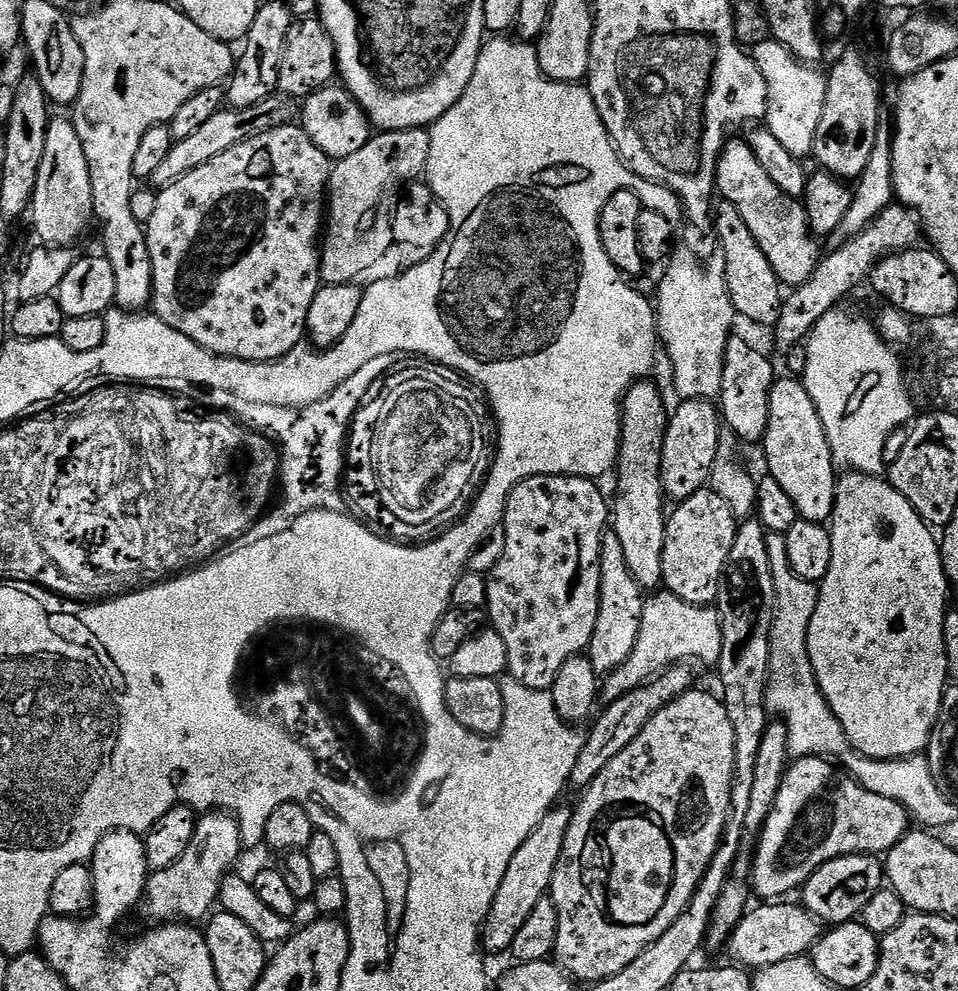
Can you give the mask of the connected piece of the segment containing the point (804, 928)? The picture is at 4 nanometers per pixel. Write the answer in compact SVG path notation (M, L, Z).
M764 902L761 908L753 907L745 911L744 917L732 931L730 949L737 965L748 970L769 968L778 962L792 960L796 956L804 956L811 945L818 939L818 921L811 916L799 903L784 904L788 902Z

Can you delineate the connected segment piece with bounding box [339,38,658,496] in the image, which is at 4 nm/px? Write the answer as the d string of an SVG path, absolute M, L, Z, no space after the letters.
M508 38L489 39L487 43L481 47L476 63L471 65L470 72L472 72L472 77L466 80L464 84L462 98L458 98L458 102L454 102L454 106L450 106L450 110L446 110L446 114L442 114L442 118L438 118L435 124L431 125L430 131L428 132L428 137L430 138L430 154L428 155L428 167L426 169L428 187L432 189L433 197L435 197L437 201L440 199L441 202L444 203L445 210L452 215L452 225L447 225L444 239L440 241L438 247L427 260L423 260L420 264L415 264L412 268L407 268L401 276L395 276L394 278L383 280L382 282L374 282L364 288L362 306L358 306L358 318L354 318L350 330L341 338L339 344L350 345L350 350L344 350L344 354L342 354L342 358L340 358L340 362L346 362L346 364L350 364L350 366L352 366L352 364L360 365L364 359L373 356L373 354L379 354L384 350L394 350L397 354L410 354L415 348L430 350L430 354L432 354L432 368L440 368L440 380L436 380L436 376L420 376L420 384L416 384L416 388L424 388L424 392L416 392L416 396L408 396L408 404L412 404L412 400L416 400L416 412L420 412L420 420L424 420L424 424L420 424L420 428L416 428L416 430L434 430L434 428L436 428L434 424L438 424L438 430L442 430L442 428L448 426L448 424L452 424L452 428L458 426L458 430L462 430L462 428L466 426L466 430L468 430L468 427L470 427L469 420L452 418L452 412L458 412L456 408L461 408L464 412L468 409L468 396L464 396L464 400L456 400L456 396L448 396L448 392L460 392L460 388L448 388L448 384L452 384L452 380L456 380L456 384L468 384L468 380L460 380L460 376L473 376L473 374L478 374L478 379L484 382L488 388L488 392L491 392L488 403L495 409L495 423L498 425L498 430L500 426L498 439L505 451L505 453L498 458L495 473L487 480L494 482L494 484L500 484L500 480L502 480L502 482L504 482L504 492L508 496L522 481L530 479L531 476L586 476L589 478L601 478L600 476L606 475L607 472L609 475L609 473L615 469L616 458L620 455L620 425L622 423L622 401L624 399L624 393L627 392L633 384L643 381L645 377L647 377L644 375L651 370L652 363L656 360L656 348L658 352L658 317L653 301L651 299L647 300L638 289L631 288L631 286L628 285L631 283L616 269L614 262L610 262L610 258L602 246L602 238L600 237L600 215L606 206L606 202L621 188L628 188L631 192L635 192L638 185L642 183L640 177L621 160L619 152L616 151L616 145L613 144L611 138L608 136L606 126L602 122L602 118L594 106L594 98L588 92L587 87L581 86L579 83L560 84L557 80L549 80L540 68L535 47L533 47L531 43L521 42L516 38L511 38L512 40L504 39Z

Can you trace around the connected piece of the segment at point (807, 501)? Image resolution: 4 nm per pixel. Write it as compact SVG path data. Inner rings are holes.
M777 379L770 394L770 422L762 441L764 460L768 463L766 472L776 479L782 490L786 490L799 519L827 525L832 519L836 501L838 469L832 463L832 451L822 418L818 418L818 410L803 379L785 379Z

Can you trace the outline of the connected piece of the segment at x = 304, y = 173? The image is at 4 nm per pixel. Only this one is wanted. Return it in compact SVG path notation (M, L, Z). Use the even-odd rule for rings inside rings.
M291 123L280 128L271 128L269 132L230 146L230 150L218 154L218 158L210 158L210 162L198 166L198 170L190 170L190 174L179 176L170 186L159 189L154 214L146 226L152 267L151 311L159 320L166 322L166 326L178 330L178 334L186 334L186 338L190 338L206 351L213 352L215 356L226 356L230 360L271 362L280 360L301 347L303 340L300 339L305 339L308 327L310 302L314 302L314 294L318 294L322 287L318 245L322 240L322 225L326 220L326 193L331 174L332 164L328 156L318 150L318 146L314 146L303 127Z

